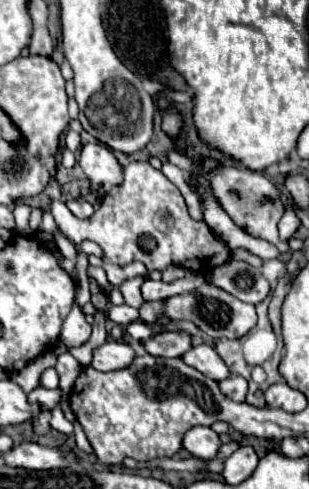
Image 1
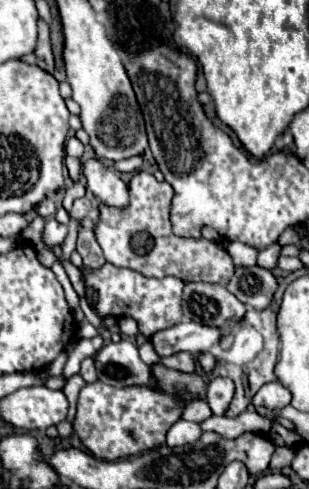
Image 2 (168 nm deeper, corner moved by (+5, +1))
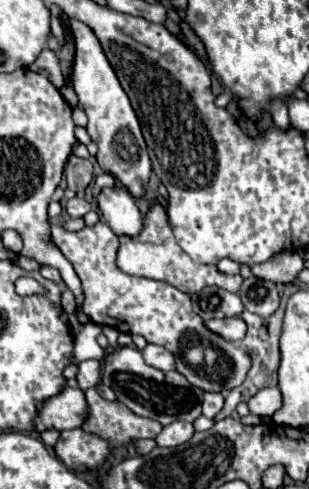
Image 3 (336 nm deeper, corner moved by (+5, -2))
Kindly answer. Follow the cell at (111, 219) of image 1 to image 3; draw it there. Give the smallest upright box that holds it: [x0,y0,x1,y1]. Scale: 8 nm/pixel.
[118,203,242,295]

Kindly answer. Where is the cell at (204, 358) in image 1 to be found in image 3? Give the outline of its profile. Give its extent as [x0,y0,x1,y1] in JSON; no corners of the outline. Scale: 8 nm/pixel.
[142,345,176,371]

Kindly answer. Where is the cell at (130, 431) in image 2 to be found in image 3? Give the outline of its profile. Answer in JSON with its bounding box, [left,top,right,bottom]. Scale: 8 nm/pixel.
[82,389,162,447]

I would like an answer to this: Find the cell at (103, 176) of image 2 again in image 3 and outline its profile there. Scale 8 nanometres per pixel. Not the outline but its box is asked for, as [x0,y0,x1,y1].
[98,189,142,237]

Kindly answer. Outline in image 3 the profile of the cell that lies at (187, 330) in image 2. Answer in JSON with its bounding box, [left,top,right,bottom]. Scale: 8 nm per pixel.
[206,317,246,343]

